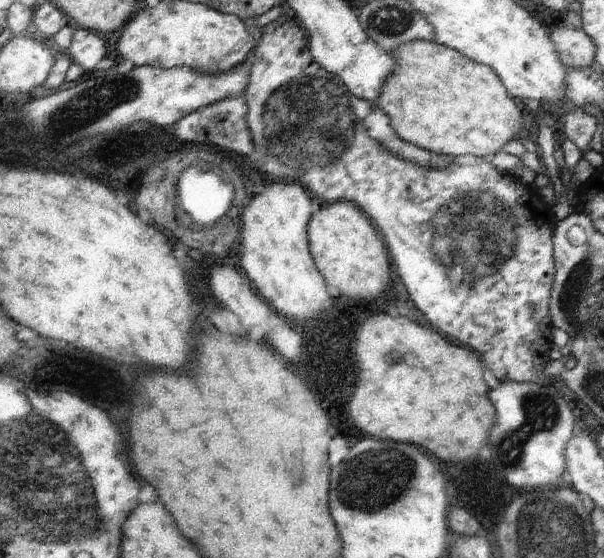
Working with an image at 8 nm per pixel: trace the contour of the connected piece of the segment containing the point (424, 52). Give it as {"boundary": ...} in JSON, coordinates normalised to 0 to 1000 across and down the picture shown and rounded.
{"boundary":[[[687,72],[651,93],[661,108],[657,129],[634,158],[629,194],[646,210],[656,242],[704,269],[737,280],[781,278],[805,287],[833,271],[839,254],[856,251],[866,222],[866,197],[843,172],[843,161],[813,118],[783,108],[725,73]]]}

